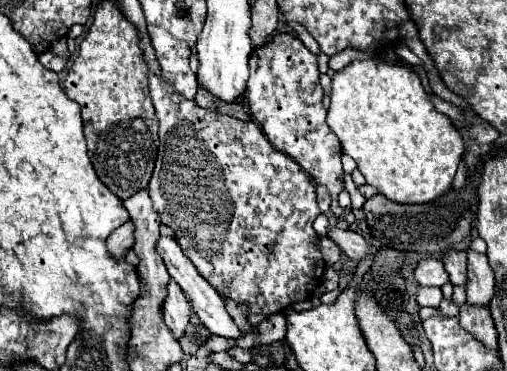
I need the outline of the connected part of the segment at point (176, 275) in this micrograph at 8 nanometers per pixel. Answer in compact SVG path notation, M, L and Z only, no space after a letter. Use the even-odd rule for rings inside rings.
M160 236L158 242L156 242L156 250L158 250L158 254L164 258L164 264L166 264L166 268L168 268L168 274L172 276L172 280L176 280L178 286L188 294L190 304L192 304L192 310L194 310L194 314L200 318L200 322L202 322L212 334L218 334L218 336L224 336L224 338L240 338L242 334L240 334L238 326L234 324L234 320L230 318L230 314L226 312L220 294L214 290L214 286L212 286L204 276L198 274L196 266L190 262L188 256L184 256L182 248L178 246L178 242L176 242L174 238L170 238L170 236Z

